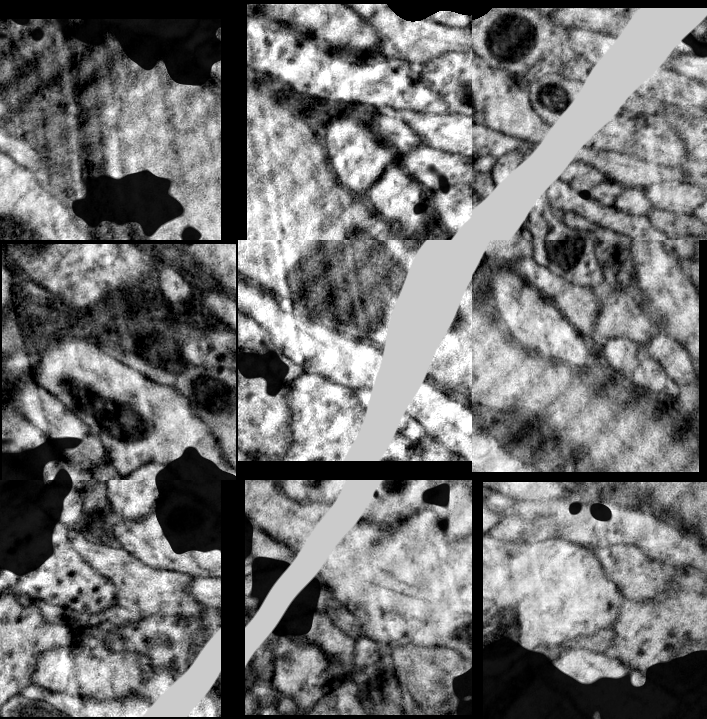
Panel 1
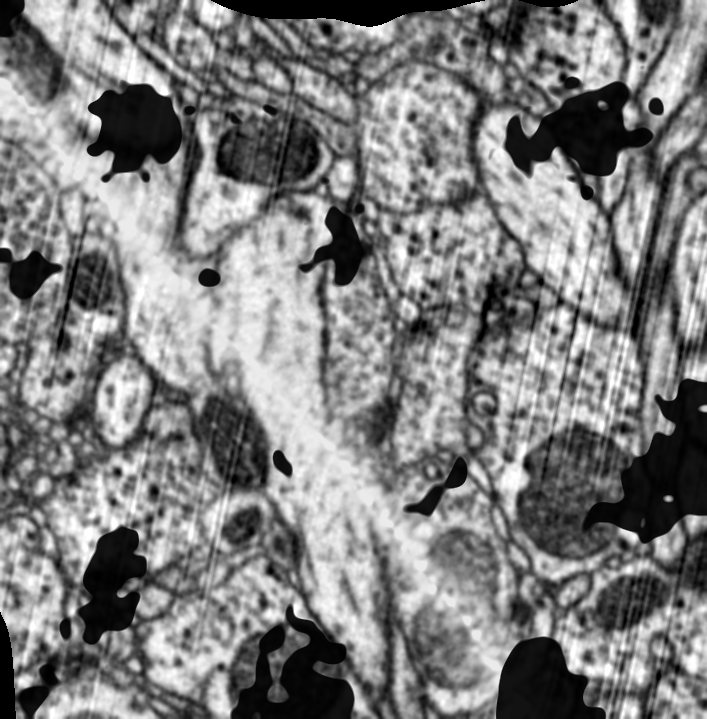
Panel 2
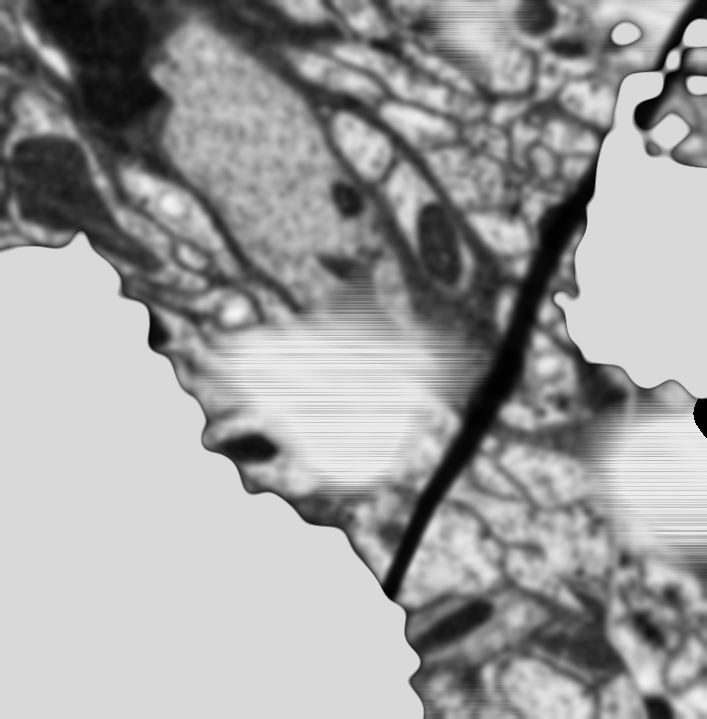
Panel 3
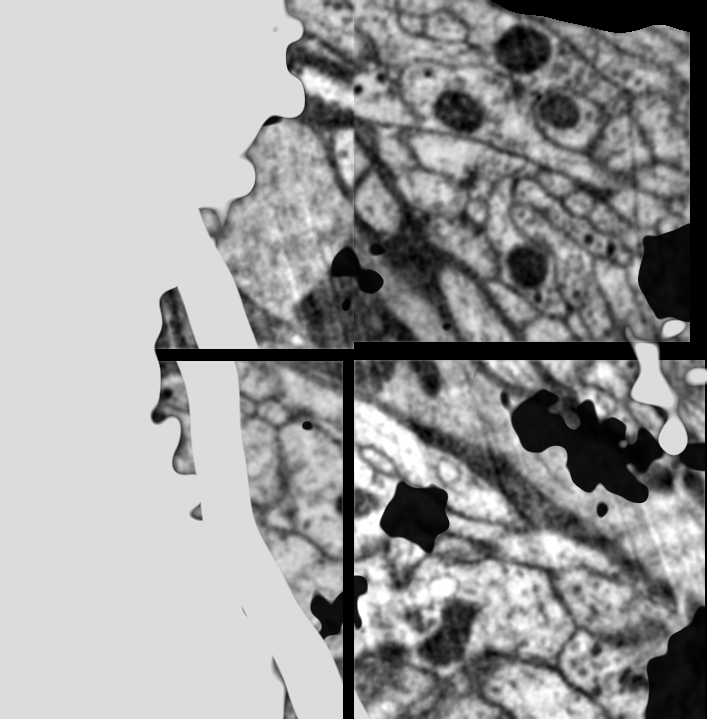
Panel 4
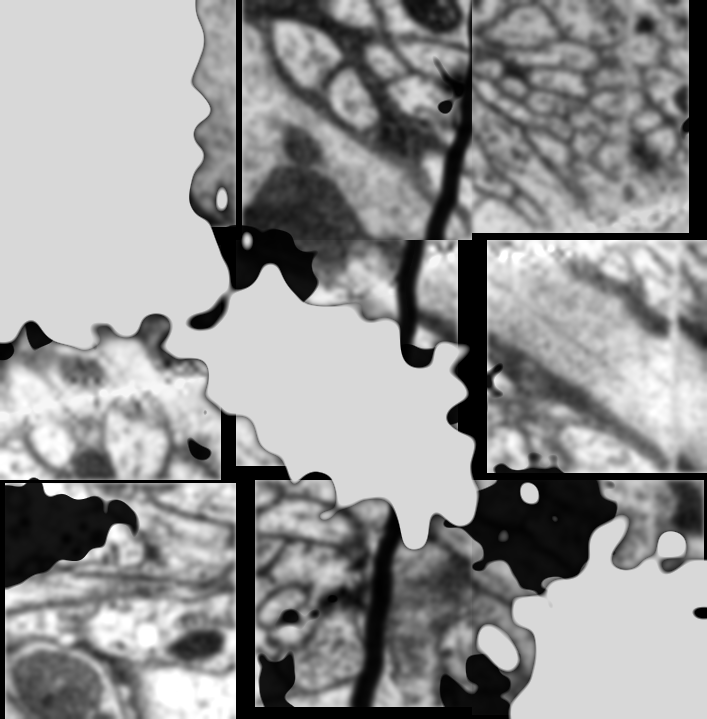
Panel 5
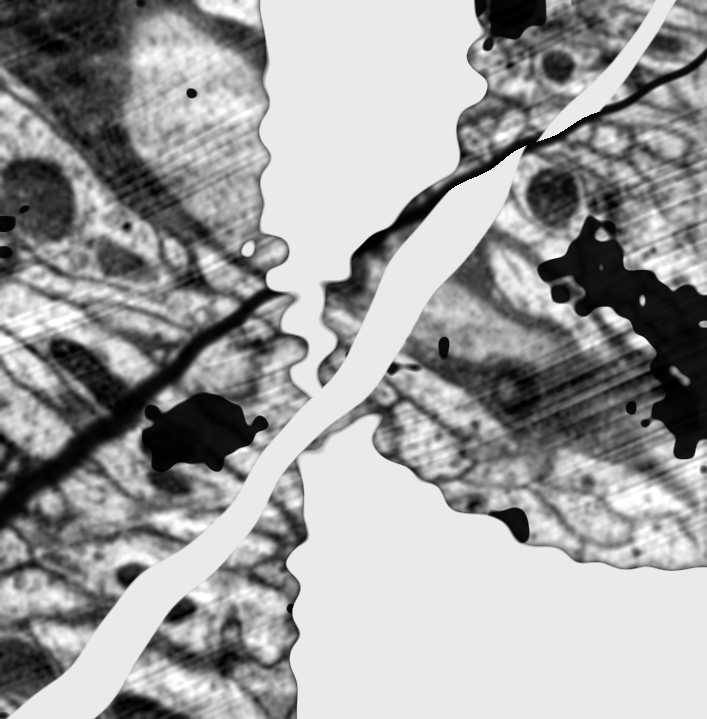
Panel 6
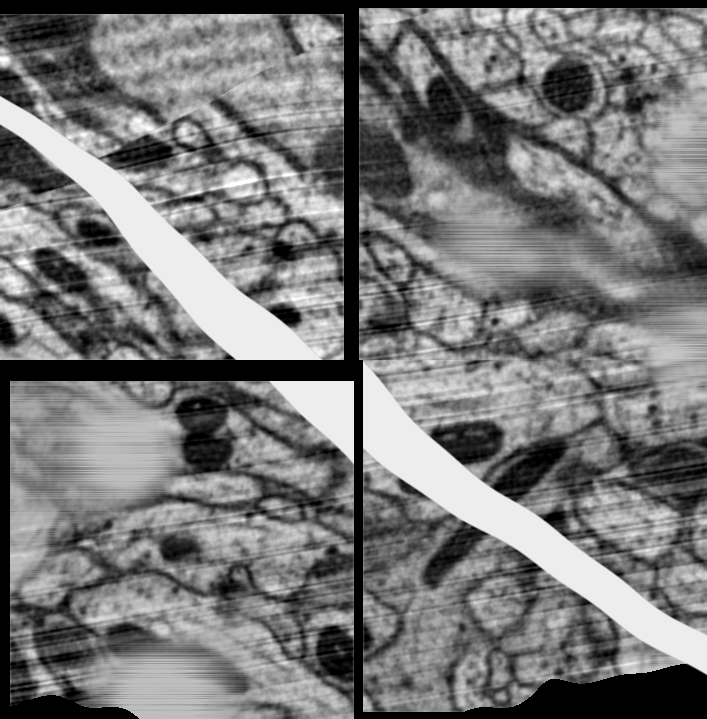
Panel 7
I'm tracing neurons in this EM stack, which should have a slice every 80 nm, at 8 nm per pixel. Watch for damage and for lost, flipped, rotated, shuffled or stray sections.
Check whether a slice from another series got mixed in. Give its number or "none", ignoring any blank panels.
2

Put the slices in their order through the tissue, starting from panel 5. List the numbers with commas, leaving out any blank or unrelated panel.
5, 4, 1, 6, 7, 3

